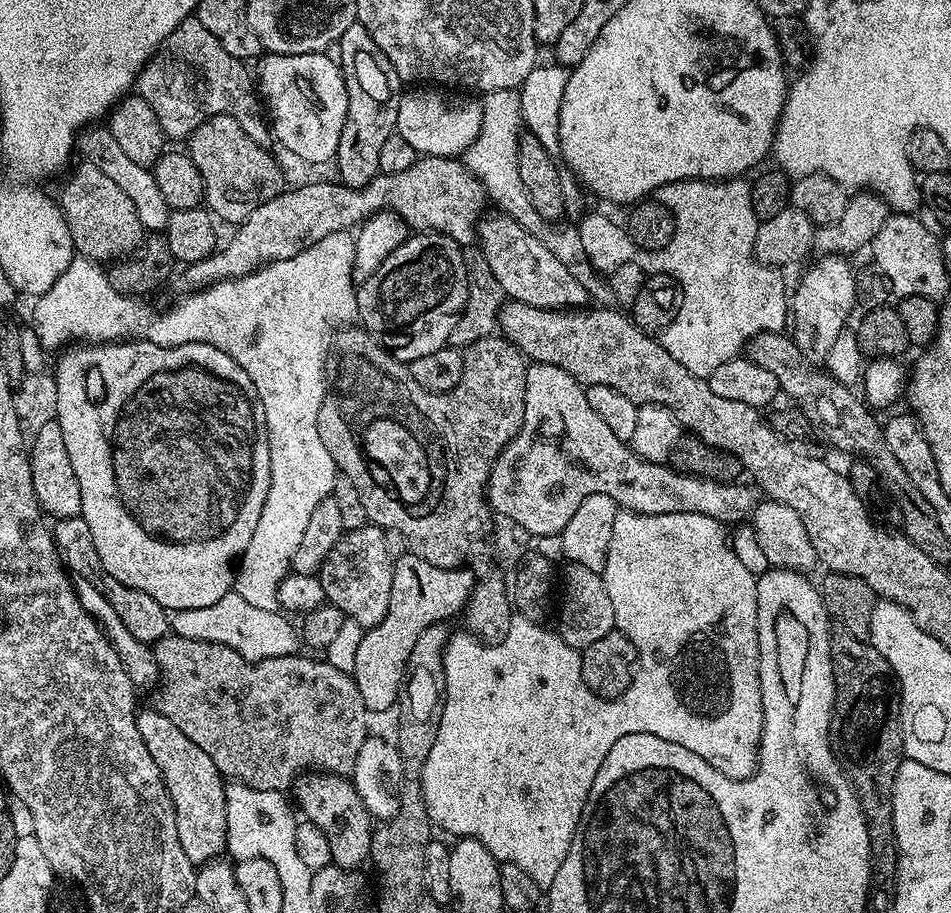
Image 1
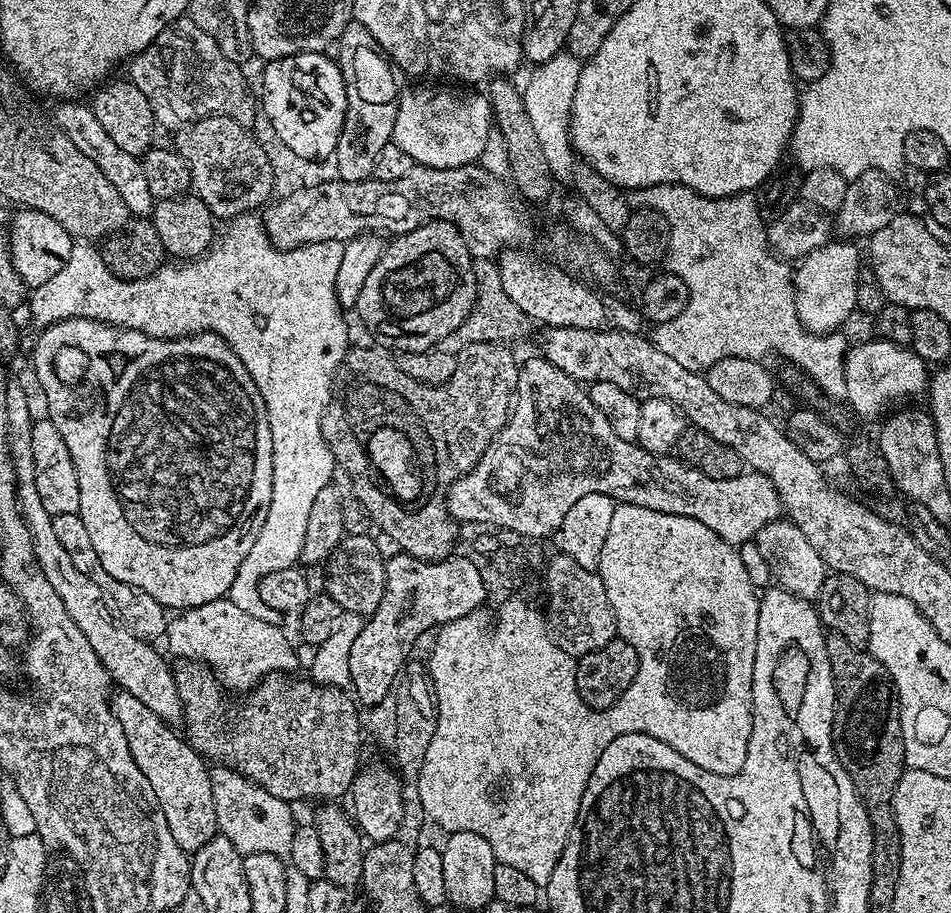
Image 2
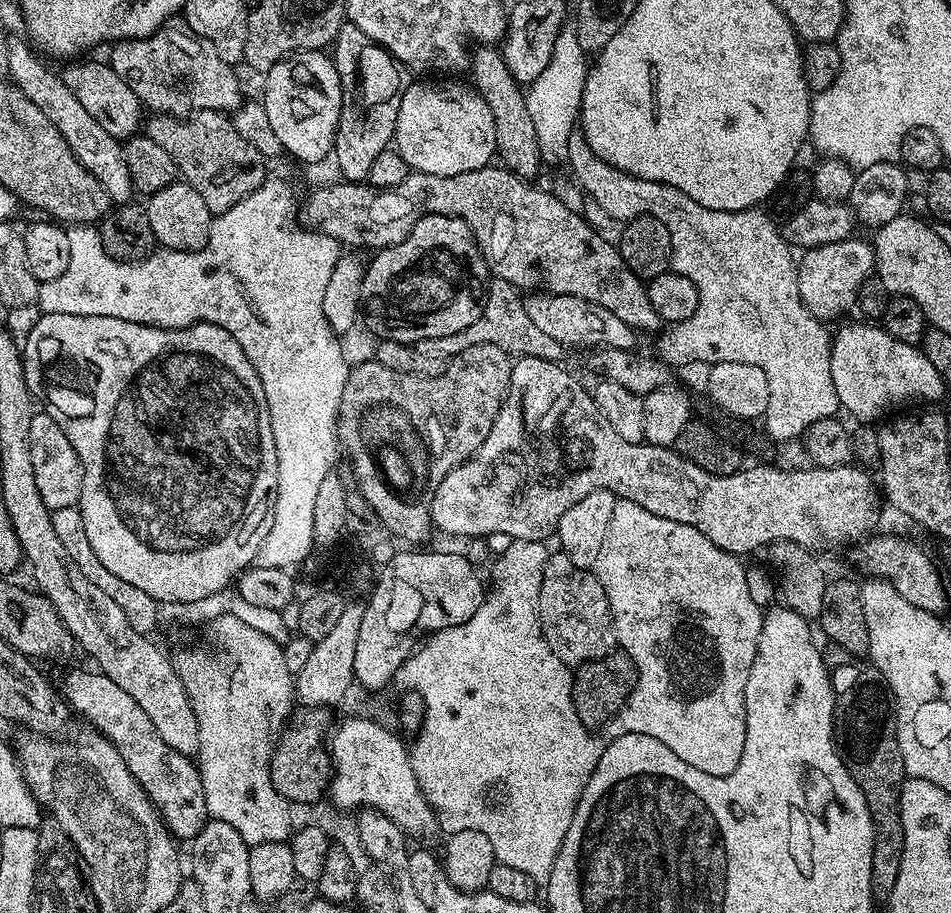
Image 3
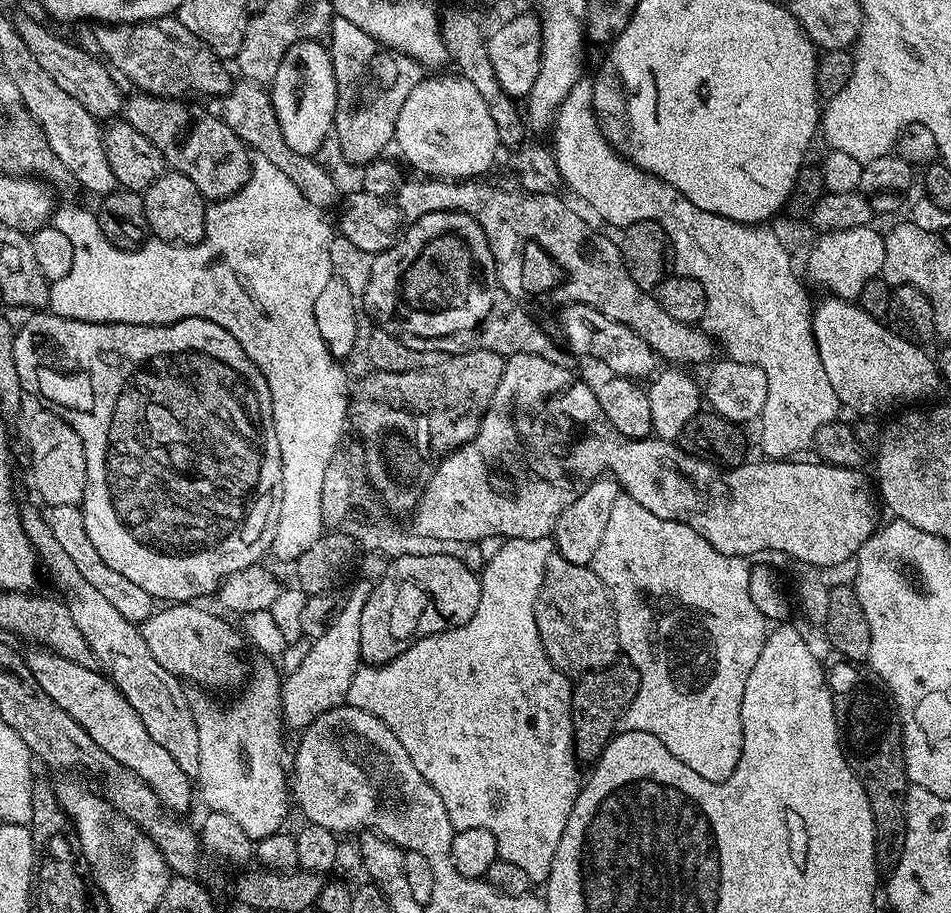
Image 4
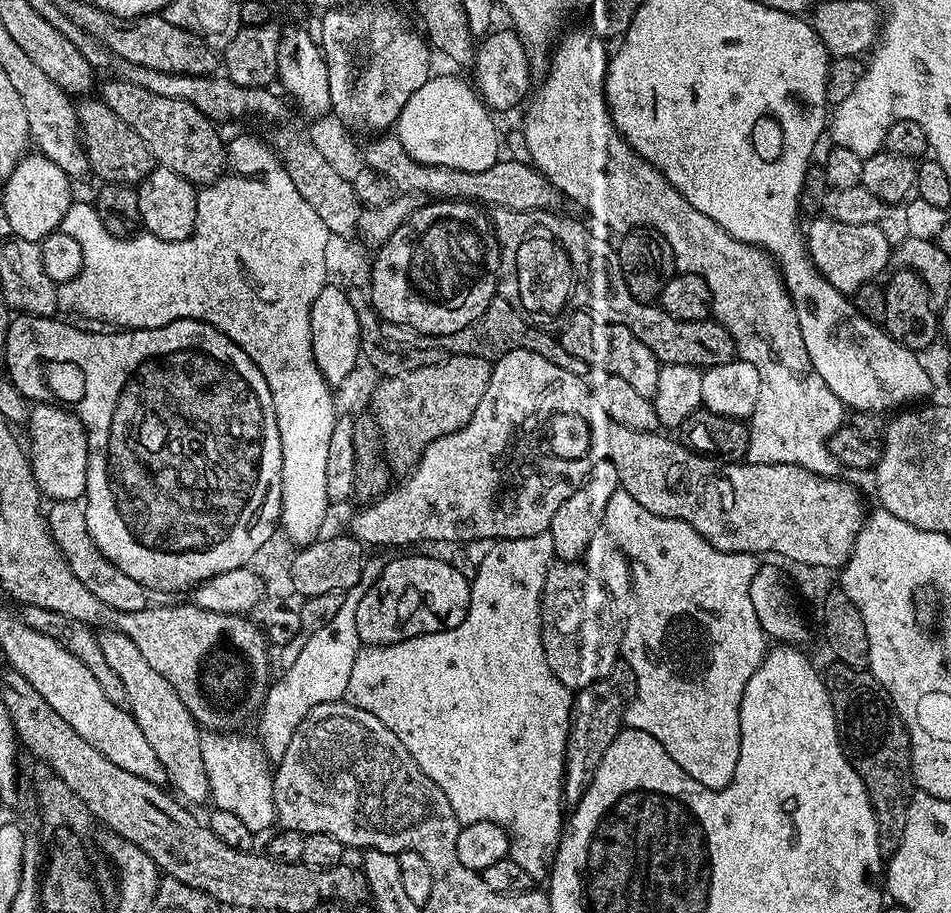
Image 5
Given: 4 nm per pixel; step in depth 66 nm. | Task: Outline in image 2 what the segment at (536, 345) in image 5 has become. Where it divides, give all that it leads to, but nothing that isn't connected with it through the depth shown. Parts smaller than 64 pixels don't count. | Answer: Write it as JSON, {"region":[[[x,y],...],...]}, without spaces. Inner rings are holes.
{"region":[[[495,259],[476,260],[472,269],[476,275],[476,301],[470,310],[470,314],[458,326],[458,330],[450,330],[446,338],[438,345],[446,354],[456,354],[461,352],[466,346],[474,342],[490,342],[491,344],[511,345],[512,340],[520,340],[528,332],[530,321],[518,306],[514,306],[510,294],[502,290],[502,274],[500,273],[499,263]]]}

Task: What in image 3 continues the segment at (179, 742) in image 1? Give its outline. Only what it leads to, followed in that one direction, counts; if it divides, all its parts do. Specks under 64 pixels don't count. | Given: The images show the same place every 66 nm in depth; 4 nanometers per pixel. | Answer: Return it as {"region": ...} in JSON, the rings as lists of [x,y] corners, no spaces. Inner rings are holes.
{"region":[[[99,670],[91,671],[70,673],[64,680],[63,699],[75,713],[81,712],[114,745],[118,754],[122,754],[122,762],[126,762],[130,774],[134,774],[142,790],[146,790],[165,828],[173,837],[180,842],[195,840],[202,826],[210,819],[197,761],[178,754],[174,746],[162,742],[162,738],[158,738],[158,730],[154,730],[154,722],[150,722],[142,706],[138,706],[138,702],[134,702],[134,698],[130,698],[118,682]]]}

